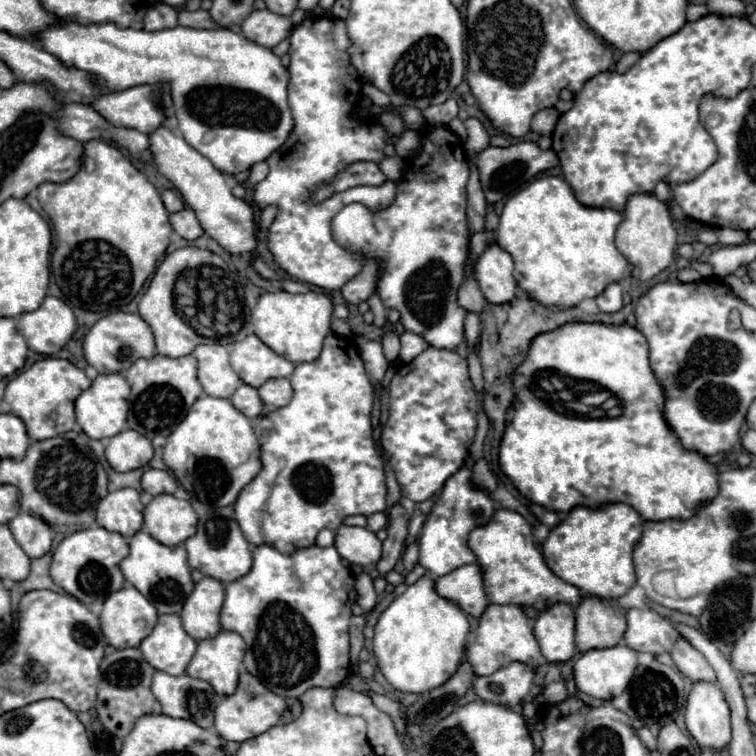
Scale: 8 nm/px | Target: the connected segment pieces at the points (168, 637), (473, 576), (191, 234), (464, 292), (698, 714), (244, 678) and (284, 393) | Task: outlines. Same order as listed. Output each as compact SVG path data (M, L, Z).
M161 614L153 632L139 644L143 658L157 670L167 674L183 674L197 642L183 630L181 618L175 614Z
M479 564L461 566L437 578L437 592L443 598L453 600L465 614L477 618L489 606L489 598L483 588L483 570L479 568Z
M183 208L183 212L169 214L169 220L171 220L173 230L179 236L183 236L185 240L195 240L203 234L203 228L201 228L201 224L199 224L199 220L191 208Z
M469 266L469 276L465 278L465 284L459 288L459 296L457 296L457 304L465 310L473 310L473 312L481 312L483 306L487 304L485 296L481 294L477 280L471 274L471 266Z
M711 682L693 684L687 698L685 722L689 734L697 740L699 746L705 746L709 750L721 750L729 744L731 740L729 704L719 684Z
M243 670L239 676L237 690L231 696L225 696L219 702L219 708L215 708L215 730L225 740L245 742L277 726L285 710L287 710L287 702L283 696L275 696L275 692L271 692L257 676L251 676L247 670Z
M275 378L275 380L265 382L259 388L259 396L267 406L281 408L281 406L287 406L289 400L293 398L293 388L287 378Z

